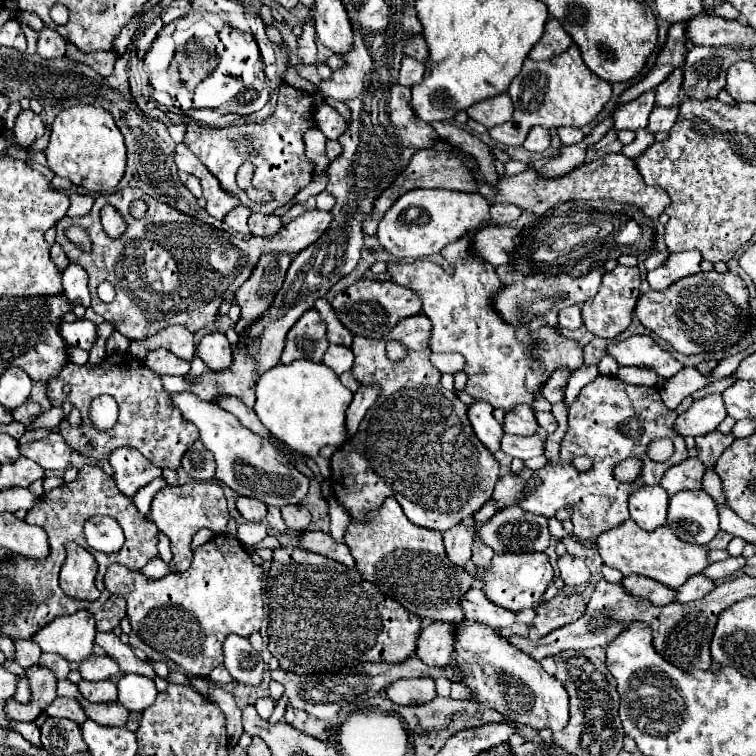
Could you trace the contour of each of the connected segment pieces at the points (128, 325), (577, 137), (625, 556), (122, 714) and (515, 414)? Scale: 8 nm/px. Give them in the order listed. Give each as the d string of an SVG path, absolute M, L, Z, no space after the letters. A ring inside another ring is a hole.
M122 188L118 192L96 198L92 210L86 216L64 216L60 222L56 222L56 242L62 246L70 262L76 262L86 270L92 294L92 310L106 322L110 322L128 340L144 340L172 324L182 324L190 332L204 328L210 320L216 318L222 302L234 300L236 290L250 278L252 268L258 264L262 252L298 254L312 242L316 242L324 234L324 230L328 230L328 222L332 222L330 212L312 210L288 222L272 238L252 236L240 240L230 232L216 230L158 202L156 198L144 194L140 188ZM134 200L146 202L148 210L144 218L134 218L130 214L130 204ZM106 202L116 206L124 214L124 220L128 224L128 230L120 240L108 238L102 230L100 206L104 206ZM72 224L84 226L88 230L94 244L94 250L90 254L82 252L78 246L66 240L64 228ZM104 280L108 280L116 290L112 304L104 304L96 296L96 288Z
M562 126L562 128L558 128L558 136L564 146L570 146L570 144L580 142L584 138L584 132L576 126Z
M632 520L600 534L598 552L606 566L620 570L624 576L630 576L630 574L648 576L672 590L682 586L692 574L702 572L710 564L706 556L708 546L694 546L694 544L682 542L680 538L676 538L676 534L668 526L660 526L652 532L646 532L640 526L636 526L636 522Z
M76 698L76 702L80 702L84 706L84 712L86 712L88 720L94 720L96 724L102 724L102 726L124 726L126 720L128 720L128 714L130 714L118 702L90 704L90 702L80 700L80 698Z
M528 404L514 406L510 412L504 414L504 424L502 424L506 434L518 434L518 436L530 436L536 432L538 422L534 418L534 412Z

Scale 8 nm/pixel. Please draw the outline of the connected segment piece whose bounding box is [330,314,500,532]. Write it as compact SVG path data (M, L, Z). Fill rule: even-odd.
M416 314L412 318L404 318L404 322L398 322L394 330L380 340L362 336L354 338L352 374L362 386L368 384L380 386L380 396L362 418L358 434L352 440L344 442L334 452L332 456L334 462L330 464L332 466L330 484L334 496L356 520L362 520L364 518L362 514L374 510L374 502L392 496L400 502L400 506L404 506L404 514L412 524L428 530L446 532L454 526L454 522L460 522L476 514L476 510L480 510L494 492L500 466L492 452L484 450L476 434L472 434L472 426L468 422L468 406L454 392L446 390L440 384L440 370L436 370L430 364L430 346L428 346L430 330L432 330L430 318L426 314ZM390 340L402 342L408 348L406 358L402 358L400 362L392 362L386 356L386 344Z

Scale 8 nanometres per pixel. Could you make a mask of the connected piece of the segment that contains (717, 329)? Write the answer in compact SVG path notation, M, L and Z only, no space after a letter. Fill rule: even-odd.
M716 270L698 272L688 278L676 280L672 286L668 286L668 290L650 290L638 298L634 312L636 312L638 320L650 332L654 332L656 336L670 342L682 354L700 354L702 350L704 352L726 350L740 340L738 332L742 332L742 328L750 328L748 290L746 290L744 280L732 272L724 272L724 274L720 274Z

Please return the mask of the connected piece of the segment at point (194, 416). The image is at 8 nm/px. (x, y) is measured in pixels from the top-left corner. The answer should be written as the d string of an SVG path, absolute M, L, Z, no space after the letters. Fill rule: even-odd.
M190 392L174 394L174 406L182 412L186 420L198 426L200 440L216 458L216 480L226 484L228 488L236 490L240 496L258 498L268 506L286 506L286 504L300 504L302 498L308 494L308 478L300 474L270 442L260 438L258 434L250 432L240 424L240 420L216 404L208 404L198 400Z

